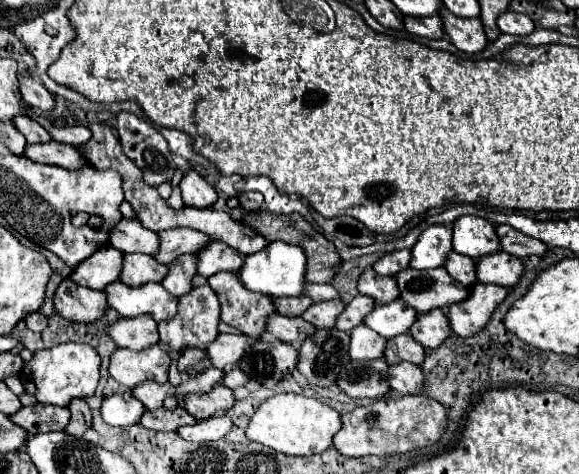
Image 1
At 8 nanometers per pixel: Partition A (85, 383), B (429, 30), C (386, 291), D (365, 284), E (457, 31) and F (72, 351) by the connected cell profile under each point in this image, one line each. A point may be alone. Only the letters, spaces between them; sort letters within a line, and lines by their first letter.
A F
B
C D
E

